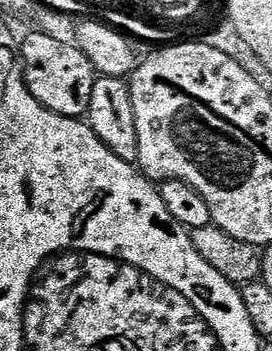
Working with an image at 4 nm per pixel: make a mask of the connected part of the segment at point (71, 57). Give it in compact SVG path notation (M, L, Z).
M31 30L21 42L21 67L29 94L41 106L62 116L86 117L97 73L78 46L65 45L45 33Z

